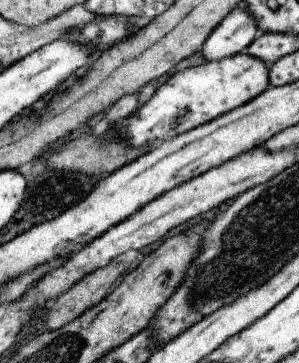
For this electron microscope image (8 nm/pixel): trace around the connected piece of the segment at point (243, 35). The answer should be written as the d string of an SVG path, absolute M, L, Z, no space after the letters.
M242 6L236 7L208 35L202 47L204 58L208 61L219 61L241 53L254 42L256 32L258 25L250 10Z

